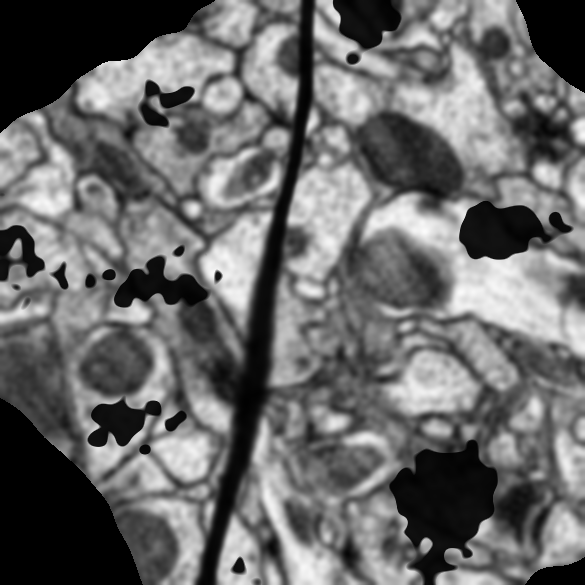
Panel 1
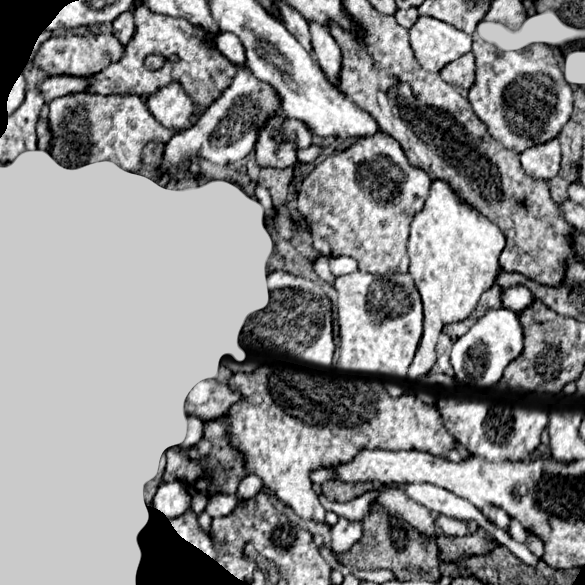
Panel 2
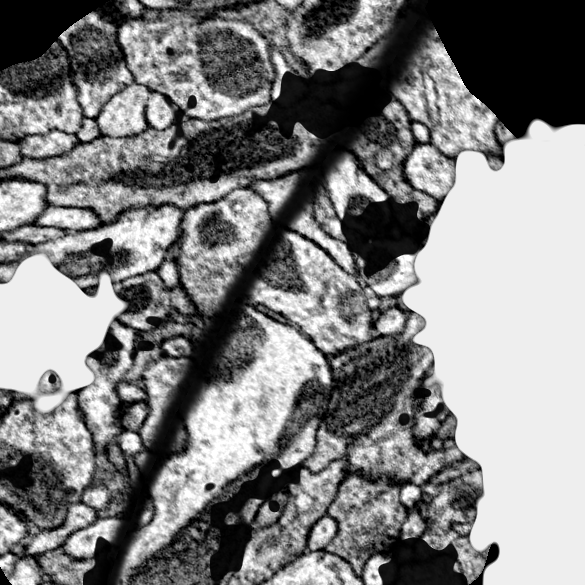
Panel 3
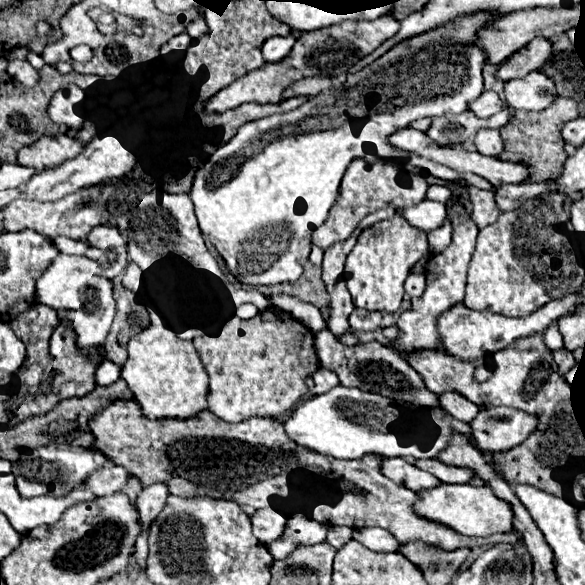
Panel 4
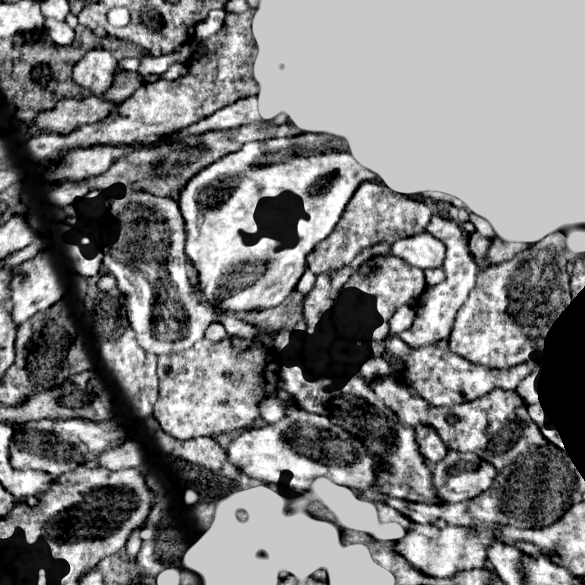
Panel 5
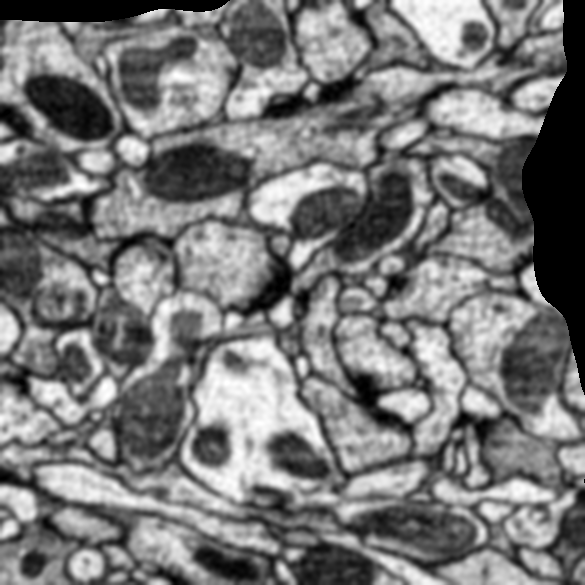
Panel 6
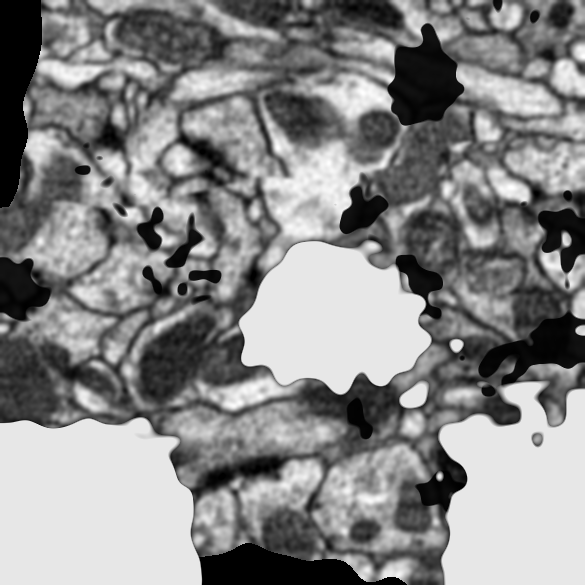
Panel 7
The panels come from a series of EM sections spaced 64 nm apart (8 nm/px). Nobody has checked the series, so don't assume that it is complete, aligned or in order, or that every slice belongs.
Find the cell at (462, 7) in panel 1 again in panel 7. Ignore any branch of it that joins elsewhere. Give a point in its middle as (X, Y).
(505, 16)

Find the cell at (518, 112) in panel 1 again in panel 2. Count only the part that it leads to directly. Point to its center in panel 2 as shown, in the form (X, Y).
(248, 484)

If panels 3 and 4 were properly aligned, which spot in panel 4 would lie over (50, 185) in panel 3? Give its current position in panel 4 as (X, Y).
(395, 506)

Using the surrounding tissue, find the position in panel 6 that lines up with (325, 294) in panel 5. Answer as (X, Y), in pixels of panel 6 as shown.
(320, 357)

